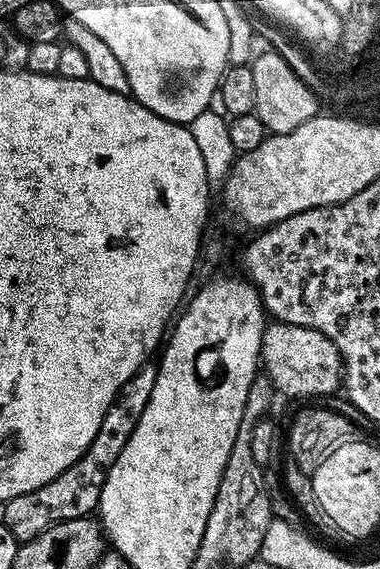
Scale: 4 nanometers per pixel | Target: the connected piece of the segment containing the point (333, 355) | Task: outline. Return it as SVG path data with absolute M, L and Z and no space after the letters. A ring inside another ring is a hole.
M271 322L262 335L261 366L279 396L306 399L309 395L333 395L343 386L342 355L324 333L291 323Z

